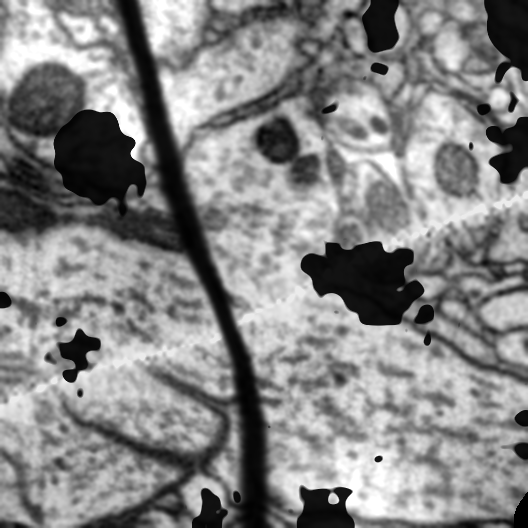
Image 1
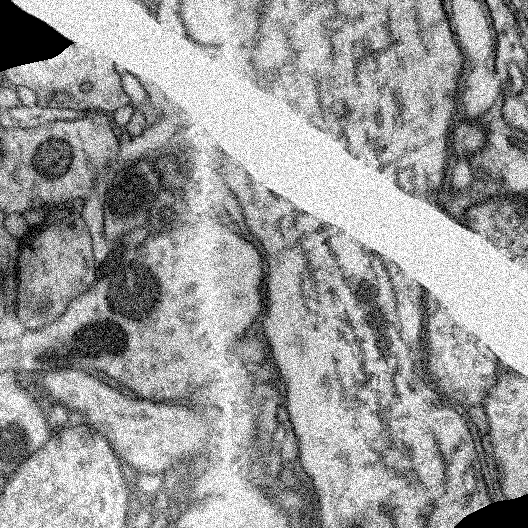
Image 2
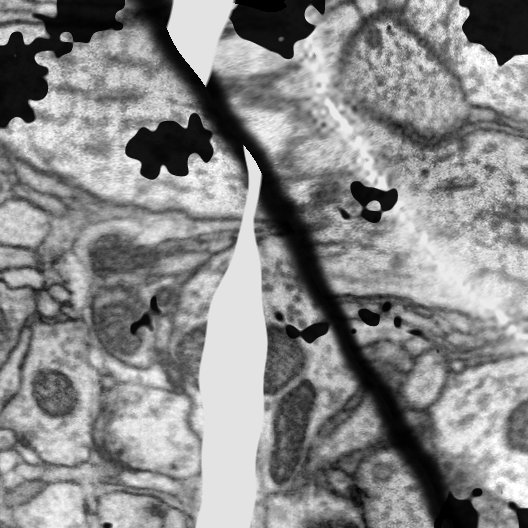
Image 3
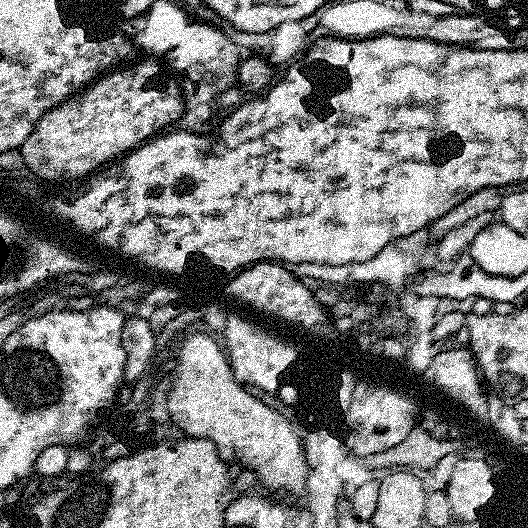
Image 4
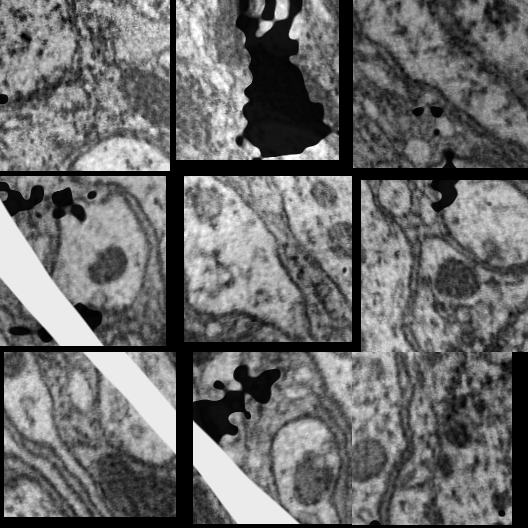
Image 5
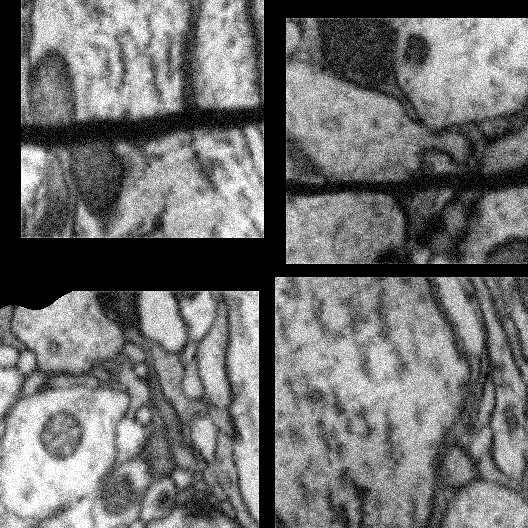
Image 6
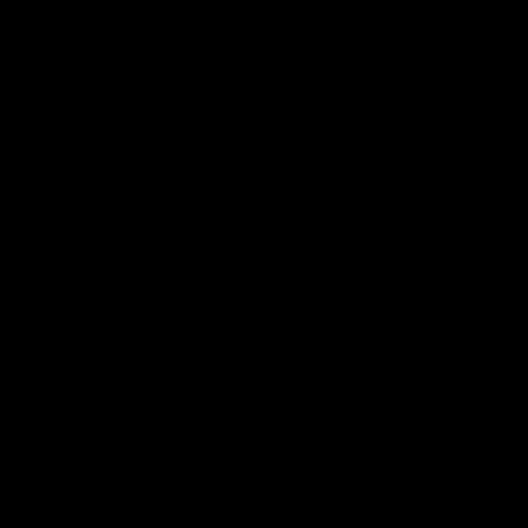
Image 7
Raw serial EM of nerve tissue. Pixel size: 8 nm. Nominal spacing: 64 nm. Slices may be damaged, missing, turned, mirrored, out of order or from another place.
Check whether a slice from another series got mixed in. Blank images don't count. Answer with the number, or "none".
5

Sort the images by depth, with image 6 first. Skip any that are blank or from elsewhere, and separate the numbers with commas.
6, 1, 4, 2, 3

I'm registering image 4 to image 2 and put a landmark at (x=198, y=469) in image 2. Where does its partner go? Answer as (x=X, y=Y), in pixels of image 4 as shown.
(x=151, y=355)

